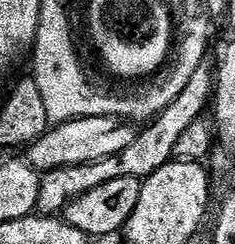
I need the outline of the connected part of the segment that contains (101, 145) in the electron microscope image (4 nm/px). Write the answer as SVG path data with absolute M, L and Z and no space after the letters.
M121 115L84 117L81 121L62 121L50 127L35 144L28 146L27 160L38 171L48 171L79 163L95 163L95 159L107 159L107 155L119 155L119 151L131 147L131 143L135 143L138 132L138 126L133 126L129 119Z

